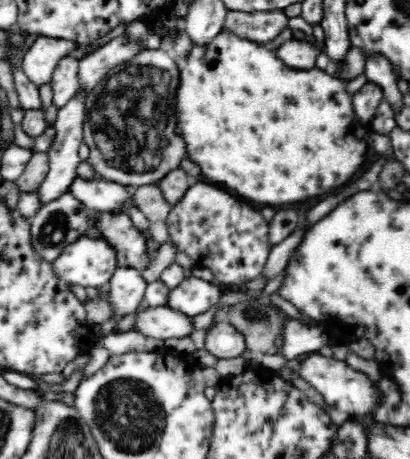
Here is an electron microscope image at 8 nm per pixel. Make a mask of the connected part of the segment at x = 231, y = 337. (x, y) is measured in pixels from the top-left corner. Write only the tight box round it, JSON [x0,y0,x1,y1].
[206,321,248,359]

